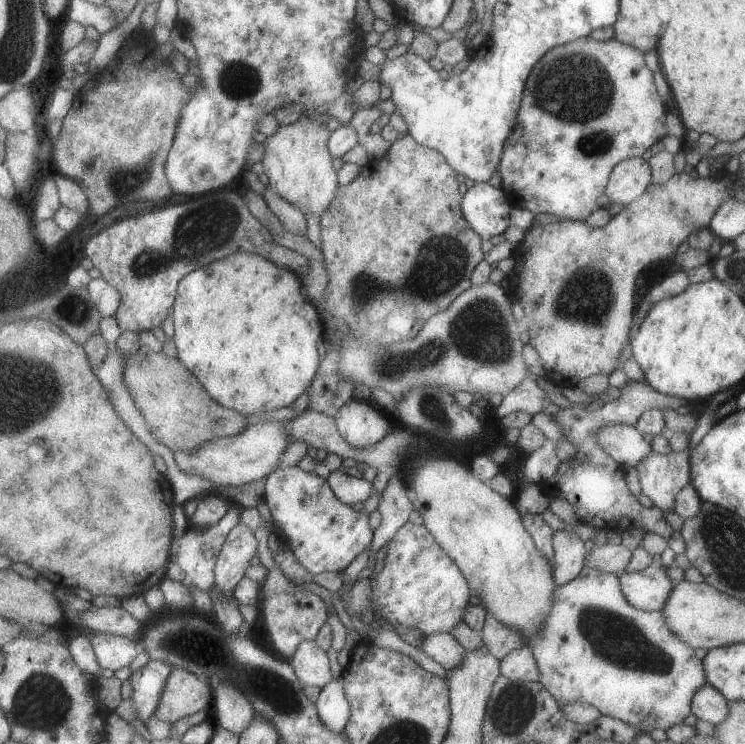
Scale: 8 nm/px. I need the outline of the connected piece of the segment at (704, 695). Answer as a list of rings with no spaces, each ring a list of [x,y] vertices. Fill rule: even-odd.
[[[707,682],[694,695],[690,703],[690,714],[715,727],[727,717],[727,700]]]

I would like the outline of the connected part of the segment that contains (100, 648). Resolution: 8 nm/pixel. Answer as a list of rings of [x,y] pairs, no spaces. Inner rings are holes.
[[[110,633],[95,634],[92,644],[100,666],[113,672],[131,666],[141,651],[140,644],[133,639]]]

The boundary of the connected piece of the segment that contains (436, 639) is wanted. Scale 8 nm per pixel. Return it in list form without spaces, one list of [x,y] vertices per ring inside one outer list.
[[[438,633],[425,638],[422,650],[446,671],[463,665],[468,651],[452,633]]]

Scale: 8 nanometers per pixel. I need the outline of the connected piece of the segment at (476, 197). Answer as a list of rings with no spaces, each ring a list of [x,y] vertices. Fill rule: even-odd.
[[[475,182],[464,194],[462,208],[465,219],[483,239],[489,241],[508,228],[511,204],[501,188]]]

